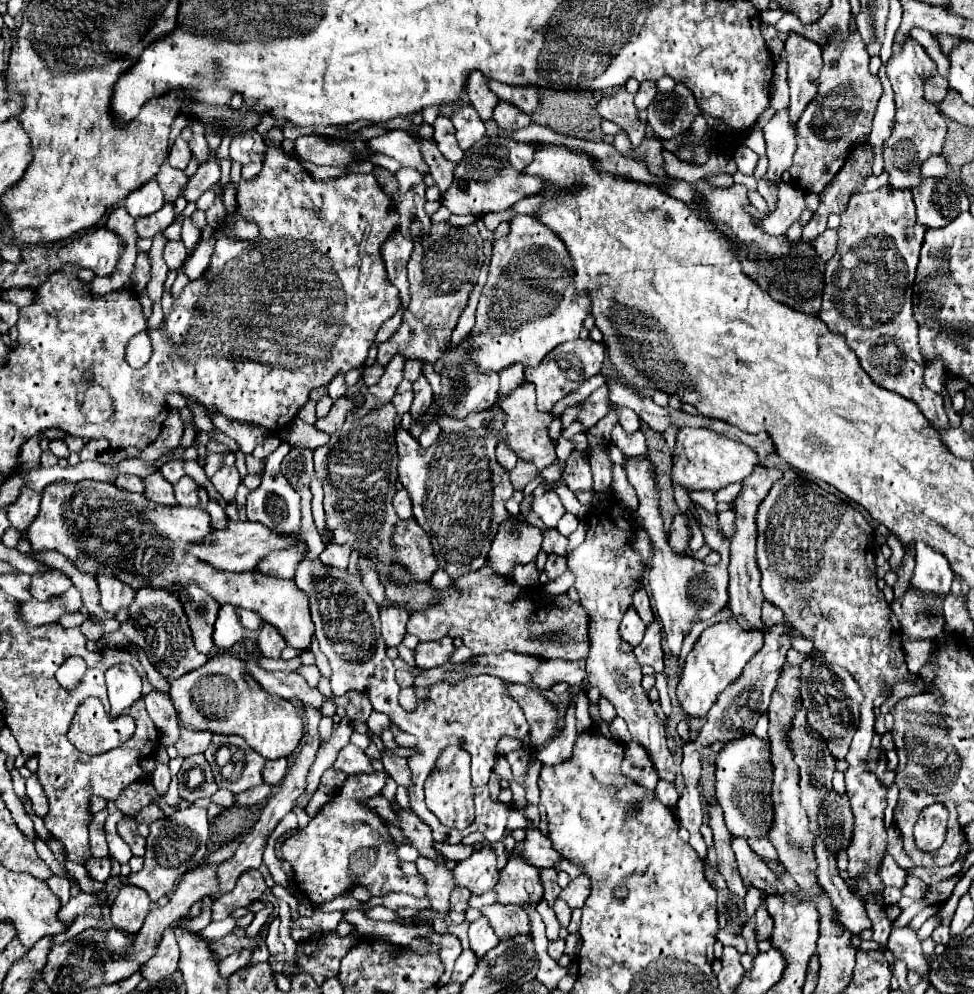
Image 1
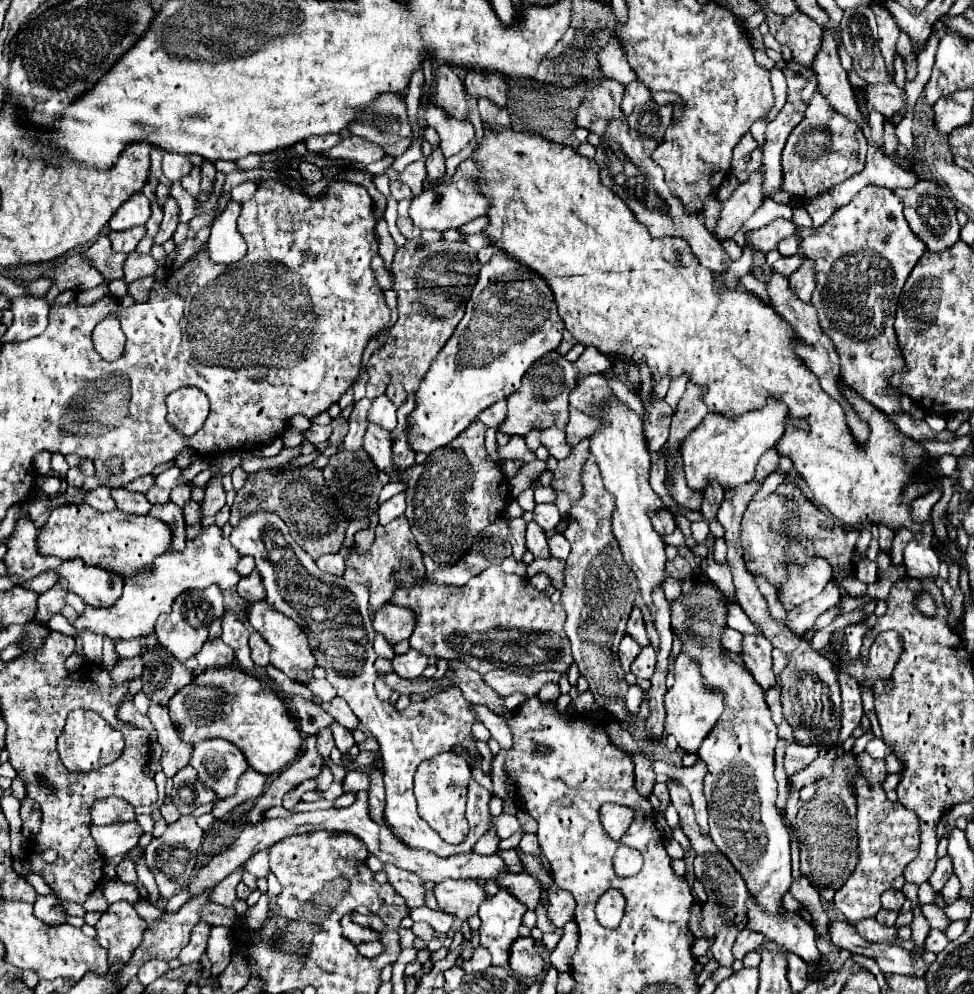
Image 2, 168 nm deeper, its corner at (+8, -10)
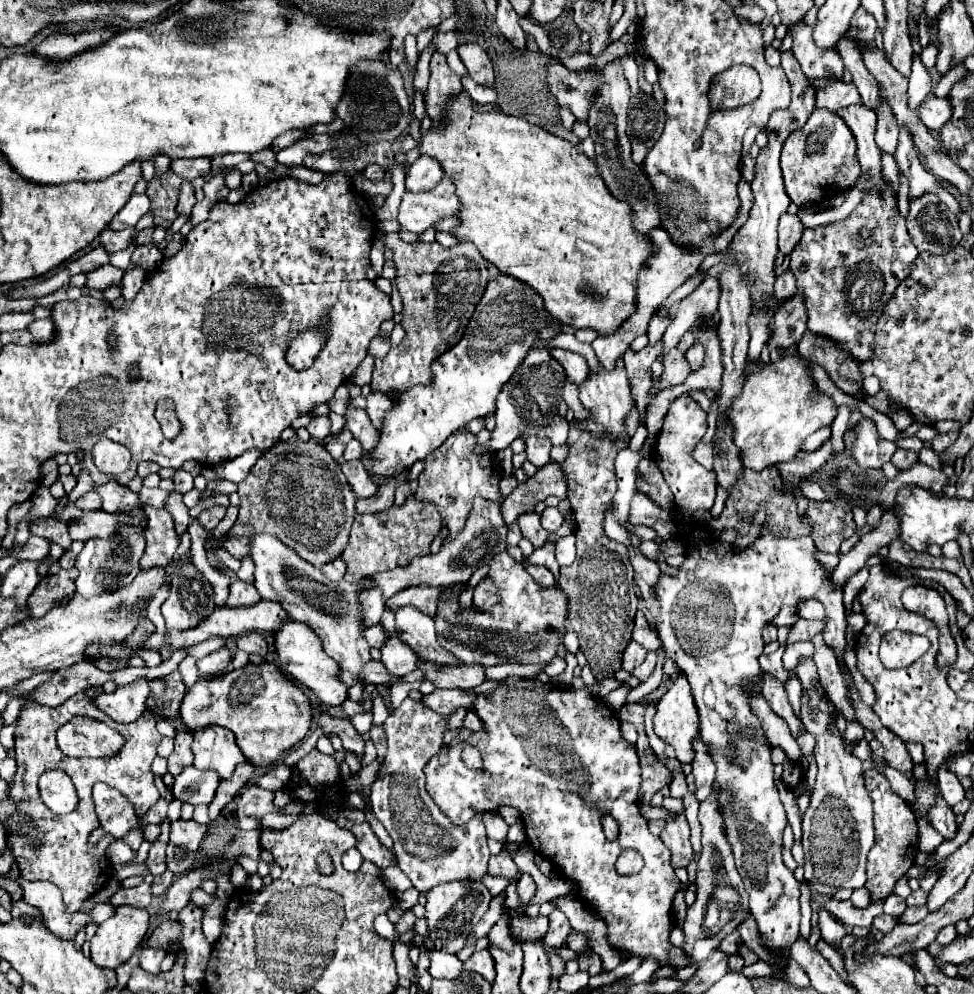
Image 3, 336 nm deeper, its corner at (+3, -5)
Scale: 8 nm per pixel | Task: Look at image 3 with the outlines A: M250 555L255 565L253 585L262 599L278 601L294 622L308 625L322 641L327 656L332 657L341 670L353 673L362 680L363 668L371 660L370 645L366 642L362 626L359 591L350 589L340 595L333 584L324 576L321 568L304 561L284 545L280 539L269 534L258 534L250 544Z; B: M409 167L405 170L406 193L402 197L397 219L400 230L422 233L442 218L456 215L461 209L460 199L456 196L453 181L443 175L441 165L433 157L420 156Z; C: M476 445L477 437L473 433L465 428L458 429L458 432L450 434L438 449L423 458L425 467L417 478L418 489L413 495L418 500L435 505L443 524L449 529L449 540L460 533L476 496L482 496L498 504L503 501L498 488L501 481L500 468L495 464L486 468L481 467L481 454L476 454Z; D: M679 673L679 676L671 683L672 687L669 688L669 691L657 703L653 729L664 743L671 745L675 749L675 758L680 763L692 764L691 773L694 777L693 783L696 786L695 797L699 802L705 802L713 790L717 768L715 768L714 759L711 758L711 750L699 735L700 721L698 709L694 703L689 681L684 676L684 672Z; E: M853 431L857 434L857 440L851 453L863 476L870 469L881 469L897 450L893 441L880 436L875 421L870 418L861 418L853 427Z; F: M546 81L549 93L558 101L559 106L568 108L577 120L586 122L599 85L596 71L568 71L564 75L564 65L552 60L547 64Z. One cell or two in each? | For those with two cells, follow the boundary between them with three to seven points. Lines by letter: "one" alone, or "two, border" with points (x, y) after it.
A: one
B: two, border (445, 176), (430, 190), (423, 192), (406, 191)
C: one
D: two, border (698, 735), (692, 740), (694, 753), (692, 763)
E: one
F: one

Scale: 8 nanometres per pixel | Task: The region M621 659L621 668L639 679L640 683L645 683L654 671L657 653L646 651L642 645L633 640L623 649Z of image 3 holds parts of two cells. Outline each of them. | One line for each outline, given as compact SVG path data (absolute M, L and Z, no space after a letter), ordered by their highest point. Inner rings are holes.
M634 640L631 641L631 643L628 643L627 647L623 649L621 668L631 673L633 669L644 662L646 654L648 654L648 651L646 651L642 645L639 645Z
M649 651L644 658L644 662L638 667L632 670L631 675L639 679L640 683L645 683L647 679L652 675L656 666L657 653L655 651Z

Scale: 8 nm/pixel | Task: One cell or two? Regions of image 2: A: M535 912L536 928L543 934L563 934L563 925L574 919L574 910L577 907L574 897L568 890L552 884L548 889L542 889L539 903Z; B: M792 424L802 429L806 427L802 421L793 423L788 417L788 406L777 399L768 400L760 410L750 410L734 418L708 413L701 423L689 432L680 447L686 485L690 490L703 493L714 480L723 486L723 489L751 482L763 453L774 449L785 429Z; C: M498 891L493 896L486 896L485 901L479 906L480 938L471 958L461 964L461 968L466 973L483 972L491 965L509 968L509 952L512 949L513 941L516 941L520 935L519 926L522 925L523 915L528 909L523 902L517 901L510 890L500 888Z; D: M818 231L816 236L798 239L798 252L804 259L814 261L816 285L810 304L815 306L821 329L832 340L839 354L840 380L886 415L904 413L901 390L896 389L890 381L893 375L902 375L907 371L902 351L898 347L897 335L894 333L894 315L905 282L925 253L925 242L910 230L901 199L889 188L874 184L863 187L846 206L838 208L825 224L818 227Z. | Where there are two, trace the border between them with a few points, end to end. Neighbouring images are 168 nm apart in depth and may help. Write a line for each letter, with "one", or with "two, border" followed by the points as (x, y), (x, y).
A: two, border (548, 889), (546, 915), (554, 925), (562, 929)
B: one
C: two, border (478, 944), (482, 945), (489, 952), (492, 964)
D: one

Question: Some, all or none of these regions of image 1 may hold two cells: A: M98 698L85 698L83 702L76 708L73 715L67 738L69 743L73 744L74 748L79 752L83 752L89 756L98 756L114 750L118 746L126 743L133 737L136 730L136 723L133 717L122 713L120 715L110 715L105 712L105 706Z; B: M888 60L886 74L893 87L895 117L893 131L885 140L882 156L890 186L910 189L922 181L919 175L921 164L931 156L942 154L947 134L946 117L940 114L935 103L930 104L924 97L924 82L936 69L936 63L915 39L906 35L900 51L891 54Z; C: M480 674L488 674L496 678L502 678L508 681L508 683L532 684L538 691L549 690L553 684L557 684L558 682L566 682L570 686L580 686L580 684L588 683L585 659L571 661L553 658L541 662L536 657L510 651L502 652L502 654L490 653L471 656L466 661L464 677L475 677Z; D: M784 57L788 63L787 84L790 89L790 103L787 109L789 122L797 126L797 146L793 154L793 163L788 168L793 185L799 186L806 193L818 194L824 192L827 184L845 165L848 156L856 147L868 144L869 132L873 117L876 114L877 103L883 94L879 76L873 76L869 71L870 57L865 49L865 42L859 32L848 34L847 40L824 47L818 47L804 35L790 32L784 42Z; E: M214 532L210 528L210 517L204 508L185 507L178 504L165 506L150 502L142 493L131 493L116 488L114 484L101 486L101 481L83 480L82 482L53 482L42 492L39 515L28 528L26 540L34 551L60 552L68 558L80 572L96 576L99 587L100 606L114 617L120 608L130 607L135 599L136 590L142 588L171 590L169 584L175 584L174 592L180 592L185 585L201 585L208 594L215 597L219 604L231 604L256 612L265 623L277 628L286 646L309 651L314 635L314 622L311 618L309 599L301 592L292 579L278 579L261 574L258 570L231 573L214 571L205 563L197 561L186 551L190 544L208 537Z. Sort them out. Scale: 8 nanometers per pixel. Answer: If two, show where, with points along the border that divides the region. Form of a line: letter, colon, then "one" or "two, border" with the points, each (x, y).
A: one
B: one
C: two, border (541, 662), (529, 677), (531, 683)
D: two, border (822, 49), (823, 64), (819, 73), (816, 94), (802, 111), (796, 123)
E: two, border (95, 575), (98, 572), (103, 572), (116, 576), (135, 591)

